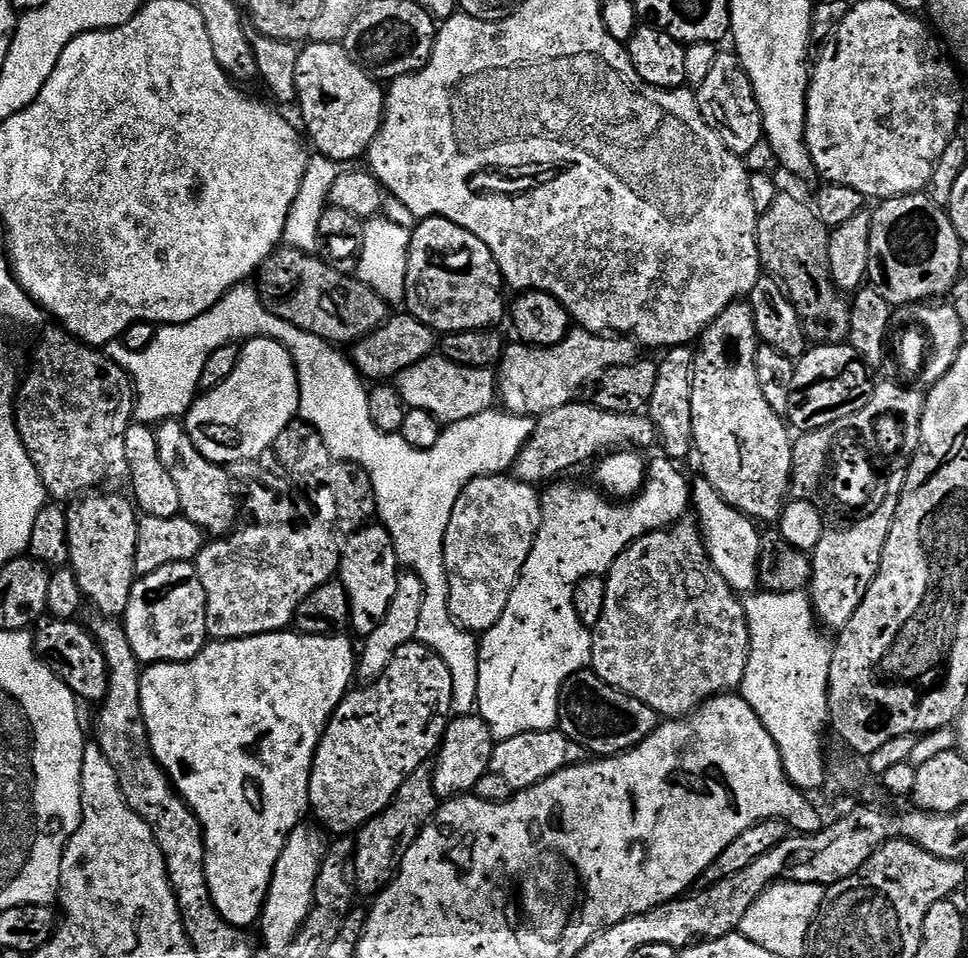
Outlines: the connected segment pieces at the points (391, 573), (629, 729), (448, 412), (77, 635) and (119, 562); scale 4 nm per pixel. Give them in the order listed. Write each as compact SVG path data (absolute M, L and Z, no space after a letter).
M369 522L343 541L338 582L350 598L350 628L353 633L357 632L357 637L374 634L374 630L382 626L386 610L390 610L390 602L394 602L394 594L398 594L401 575L402 565L394 550L394 538L390 538L383 524Z
M591 670L574 673L560 688L560 718L559 731L566 734L578 746L582 746L585 753L596 758L621 756L631 748L637 748L654 730L659 728L662 718L646 702L638 702L630 694L602 682Z
M440 354L427 356L422 362L410 366L410 370L395 377L394 384L400 389L400 397L409 408L426 410L437 416L445 425L462 422L462 418L474 418L474 414L491 412L498 400L498 376L493 369L458 366L454 362L444 359Z
M46 614L34 625L36 654L47 664L64 685L81 701L103 701L108 692L108 667L95 636L87 627L84 628L76 620L63 620L57 616Z
M108 492L105 496L88 494L77 499L73 508L67 509L68 533L70 534L70 567L78 578L78 586L82 590L85 601L97 608L104 618L123 617L133 586L138 579L134 566L134 550L138 546L138 509L127 495L115 496Z

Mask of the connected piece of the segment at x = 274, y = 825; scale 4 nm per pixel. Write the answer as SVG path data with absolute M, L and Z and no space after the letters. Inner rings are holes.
M285 630L283 632L267 632L261 636L247 636L241 640L217 640L205 644L204 649L193 658L193 660L184 660L180 664L153 664L145 667L140 674L140 705L142 706L142 714L144 715L144 725L148 731L148 741L152 747L152 753L158 763L164 767L165 772L168 773L168 778L172 782L173 788L179 792L185 804L192 809L196 820L200 823L201 828L204 830L204 865L206 866L206 882L208 889L212 895L214 906L218 910L218 914L226 922L230 922L236 928L243 928L245 930L251 929L251 924L254 925L261 919L261 912L264 909L264 902L268 896L268 888L271 886L271 878L274 874L275 864L279 860L279 855L282 854L283 848L287 844L288 836L296 827L305 819L306 813L309 811L308 806L308 787L310 786L310 770L312 769L312 759L316 753L316 747L320 741L320 735L324 733L324 727L327 726L329 718L334 714L334 710L348 695L350 689L353 687L352 676L357 675L358 672L358 652L352 644L348 641L347 635L341 634L338 636L305 636L296 630Z

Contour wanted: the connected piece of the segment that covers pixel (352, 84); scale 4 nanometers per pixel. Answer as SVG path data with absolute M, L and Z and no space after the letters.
M312 42L308 46L308 49L300 52L296 67L296 100L298 105L300 104L300 116L308 127L307 139L310 144L312 139L311 147L317 153L328 156L332 160L350 162L358 159L359 156L361 159L374 142L384 121L385 89L348 57L343 43Z

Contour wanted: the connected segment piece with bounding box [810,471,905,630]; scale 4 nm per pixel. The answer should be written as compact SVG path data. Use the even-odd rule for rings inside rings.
M903 471L894 473L889 480L887 478L886 487L879 497L880 505L869 516L862 517L853 528L840 528L837 532L824 531L818 546L810 553L812 558L810 592L814 597L815 607L819 609L819 623L825 629L843 630L850 622L850 618L854 618L854 610L858 610L866 590L870 590L880 569L882 554L886 550L886 538L890 538L890 530L894 526L896 517L894 502L899 500L902 494L904 478Z

